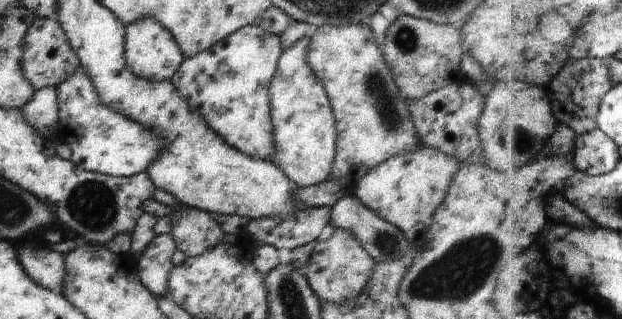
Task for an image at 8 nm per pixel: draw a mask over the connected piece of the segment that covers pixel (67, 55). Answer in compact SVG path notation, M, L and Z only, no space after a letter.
M34 16L32 24L24 37L22 70L35 90L44 87L57 87L81 66L76 53L72 50L68 37L55 18L41 19Z

